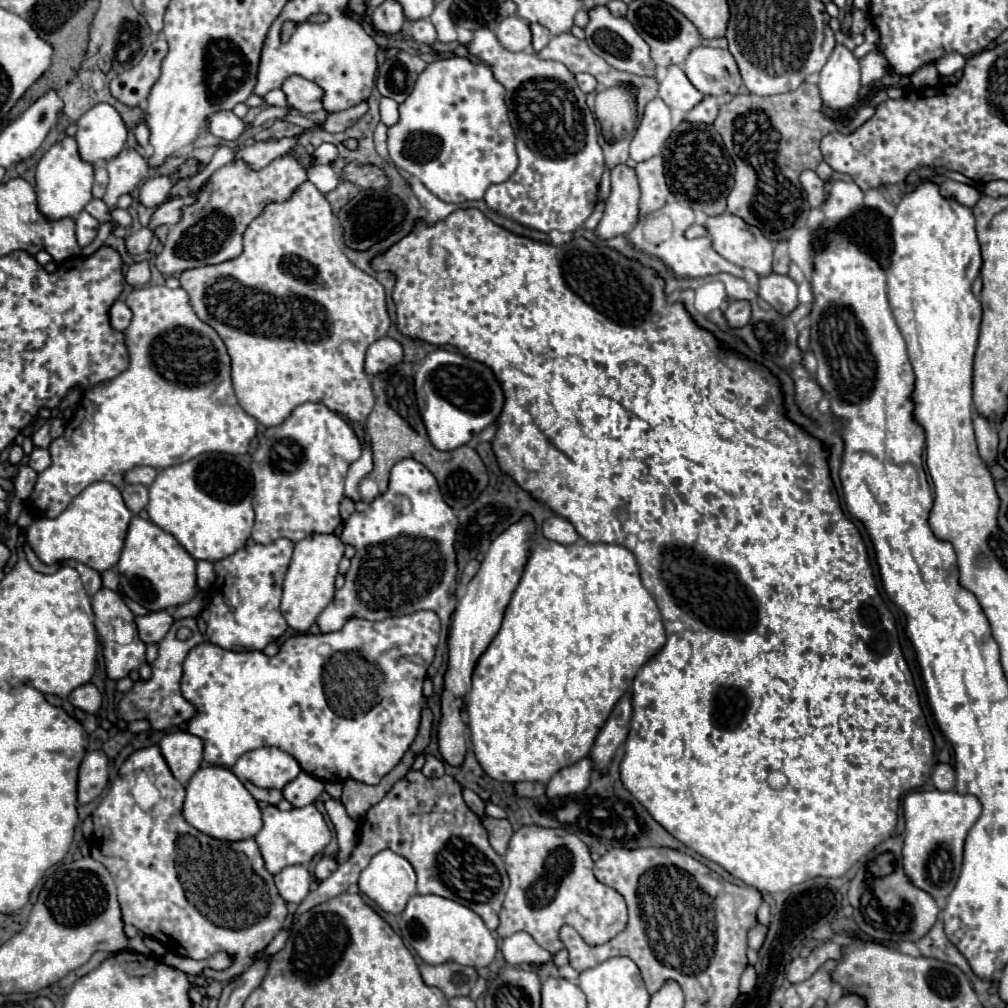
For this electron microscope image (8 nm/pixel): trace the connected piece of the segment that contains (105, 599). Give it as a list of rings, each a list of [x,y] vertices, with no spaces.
[[[102,587],[96,595],[92,595],[92,611],[96,619],[94,624],[102,643],[108,677],[112,681],[118,681],[122,677],[128,677],[130,671],[138,671],[140,665],[146,661],[146,643],[137,637],[136,615],[126,607],[126,603],[116,591],[106,587]]]

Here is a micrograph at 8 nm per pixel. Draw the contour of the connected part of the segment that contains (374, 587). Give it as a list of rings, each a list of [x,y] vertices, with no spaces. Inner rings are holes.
[[[414,459],[398,461],[390,471],[390,481],[386,493],[376,497],[372,503],[358,501],[356,511],[350,515],[340,539],[356,547],[352,565],[346,573],[346,583],[336,591],[334,601],[320,613],[318,627],[322,633],[332,633],[342,629],[342,625],[352,619],[370,619],[380,621],[386,617],[398,617],[416,613],[420,609],[434,611],[444,629],[450,621],[450,615],[456,607],[456,555],[454,555],[454,537],[458,529],[458,519],[452,509],[444,503],[434,475]],[[402,495],[410,501],[410,511],[402,513]]]

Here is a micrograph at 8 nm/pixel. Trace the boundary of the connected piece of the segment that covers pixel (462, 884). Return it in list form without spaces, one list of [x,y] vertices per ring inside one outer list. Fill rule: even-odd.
[[[410,771],[386,793],[378,805],[368,811],[362,821],[360,837],[362,839],[354,847],[352,857],[340,865],[330,879],[322,881],[314,891],[310,891],[298,905],[292,923],[298,921],[298,915],[344,893],[358,881],[360,871],[376,853],[390,849],[408,859],[414,867],[420,895],[434,893],[462,903],[478,913],[488,929],[494,931],[498,927],[498,913],[508,891],[508,875],[502,857],[488,843],[480,817],[466,807],[460,795],[460,785],[452,777],[444,775],[438,779],[428,779],[420,771]]]

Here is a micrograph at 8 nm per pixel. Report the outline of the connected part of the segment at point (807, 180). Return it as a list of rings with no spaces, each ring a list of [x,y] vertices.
[[[802,171],[800,183],[808,195],[810,207],[820,207],[820,203],[824,201],[824,181],[814,171]]]

